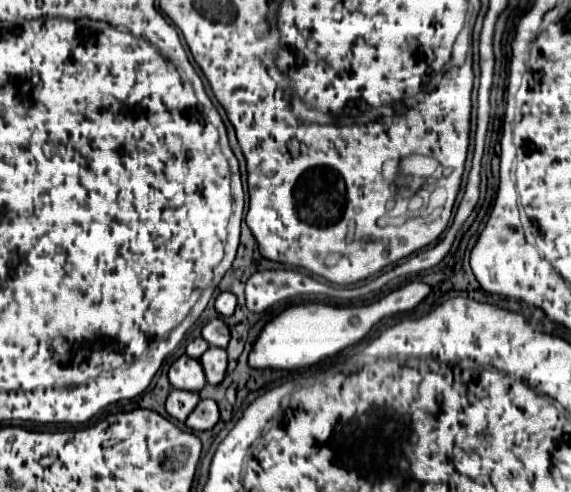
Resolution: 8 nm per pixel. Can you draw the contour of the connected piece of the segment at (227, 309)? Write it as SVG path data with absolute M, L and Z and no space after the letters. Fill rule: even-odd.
M225 290L225 292L219 292L217 300L215 300L215 308L219 314L223 316L231 316L235 312L235 306L237 306L237 298L233 292Z

